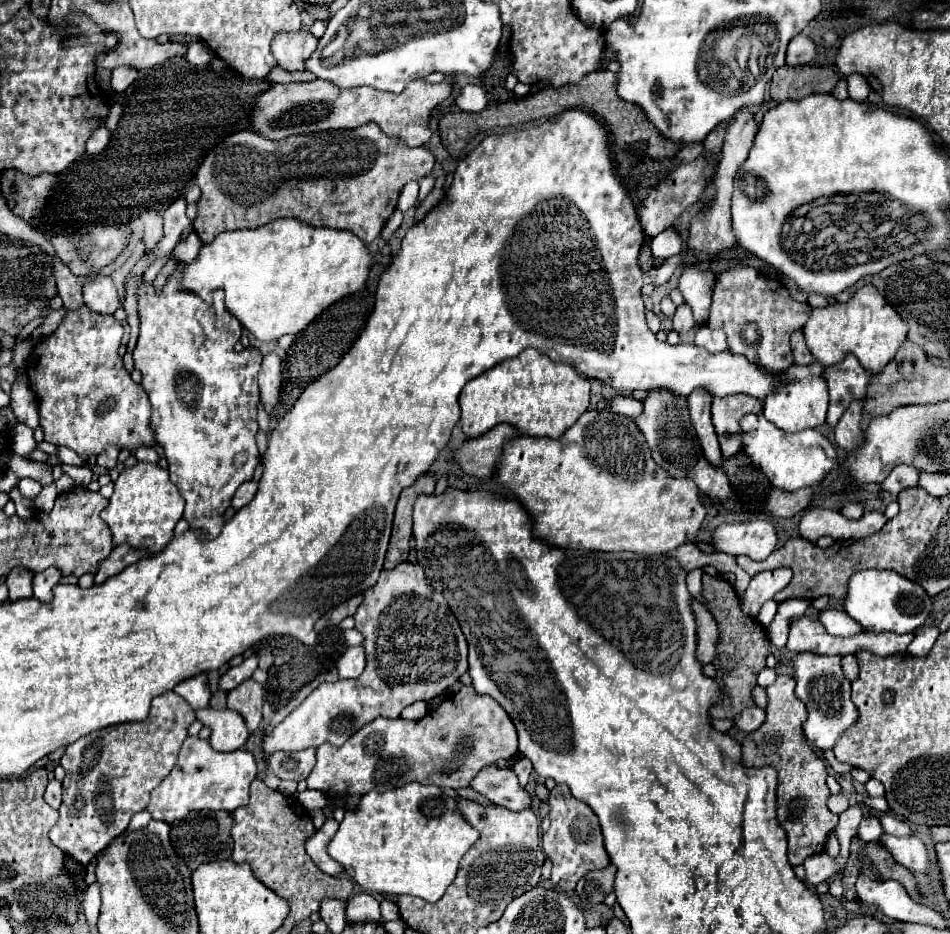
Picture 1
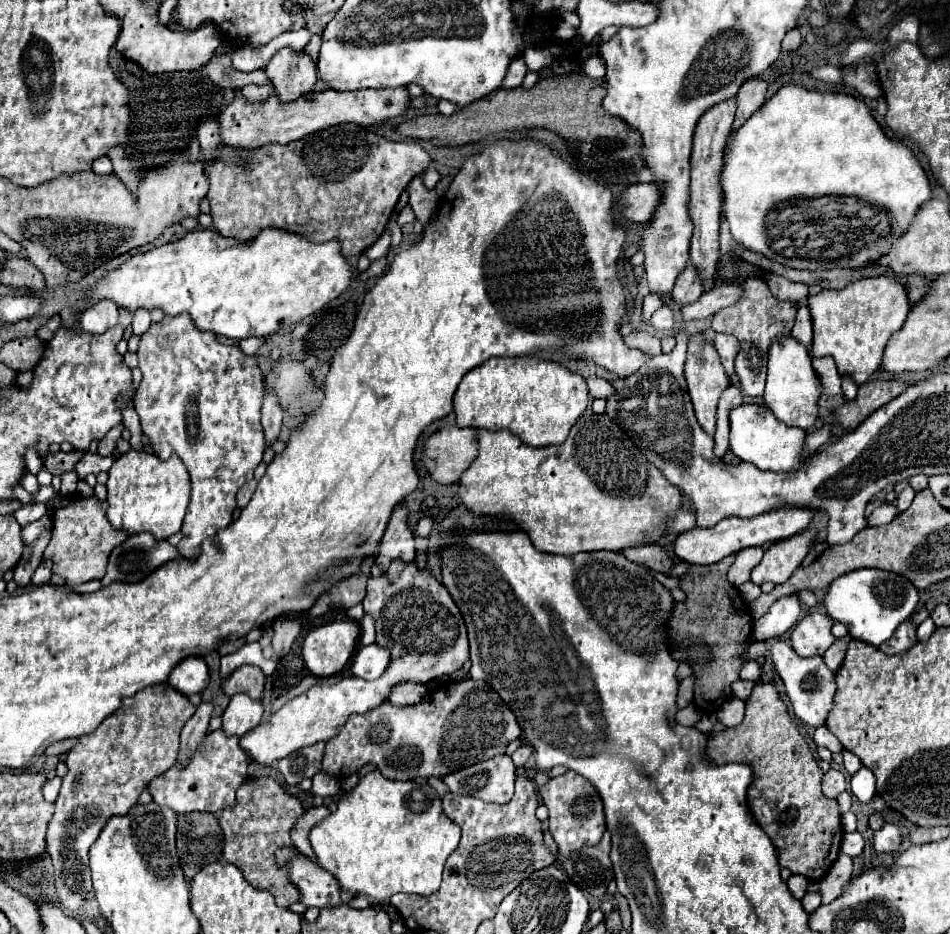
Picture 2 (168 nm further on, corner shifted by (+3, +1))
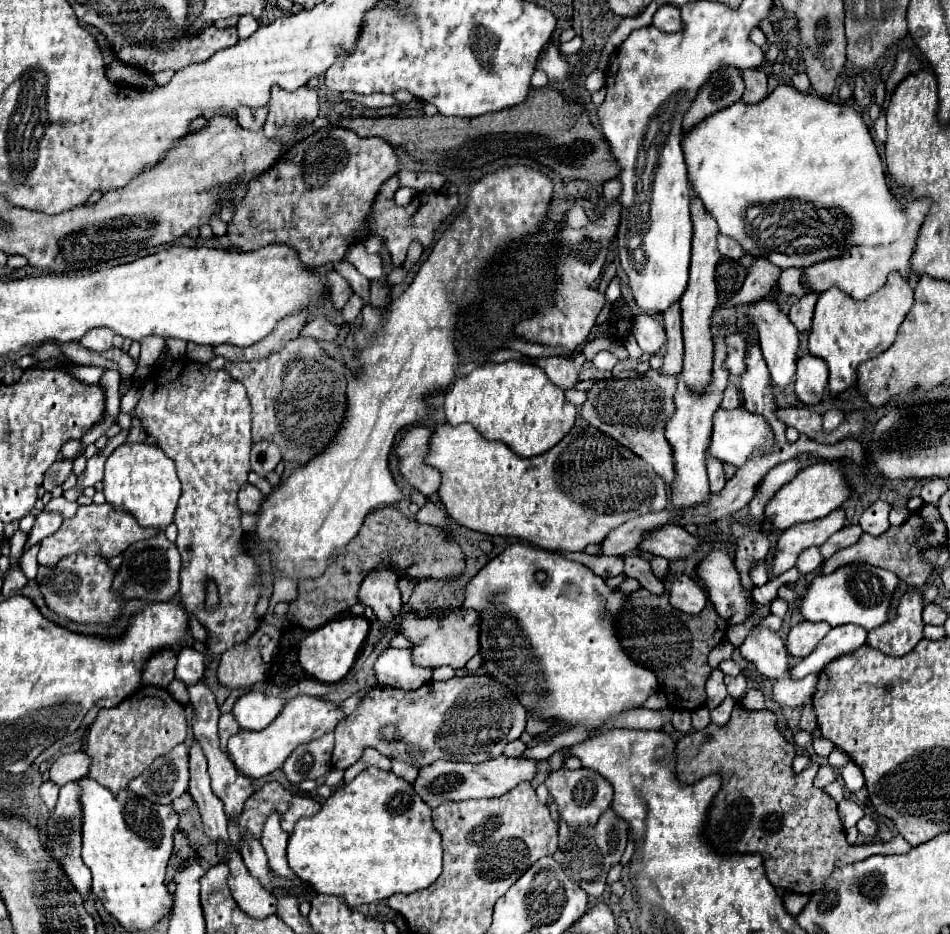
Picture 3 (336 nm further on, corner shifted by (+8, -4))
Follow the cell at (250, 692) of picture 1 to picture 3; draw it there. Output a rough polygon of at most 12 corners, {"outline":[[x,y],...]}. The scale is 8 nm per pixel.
{"outline":[[237,644],[221,656],[231,690],[265,680],[261,648]]}

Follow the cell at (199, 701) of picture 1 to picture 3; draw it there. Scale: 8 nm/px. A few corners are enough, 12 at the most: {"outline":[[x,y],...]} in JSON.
{"outline":[[191,646],[177,656],[175,676],[197,684],[205,672],[205,656]]}

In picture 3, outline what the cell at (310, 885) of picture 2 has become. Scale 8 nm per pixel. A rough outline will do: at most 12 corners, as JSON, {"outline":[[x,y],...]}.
{"outline":[[279,812],[267,816],[261,844],[269,868],[279,876],[295,876],[287,866],[287,832]]}

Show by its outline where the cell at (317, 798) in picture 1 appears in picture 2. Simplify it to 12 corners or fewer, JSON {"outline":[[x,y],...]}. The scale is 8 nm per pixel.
{"outline":[[326,773],[312,777],[310,793],[330,797],[340,789],[336,777]]}

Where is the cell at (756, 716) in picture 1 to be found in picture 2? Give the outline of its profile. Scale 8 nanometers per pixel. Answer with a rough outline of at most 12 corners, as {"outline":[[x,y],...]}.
{"outline":[[732,697],[720,707],[718,721],[726,727],[740,725],[744,701]]}

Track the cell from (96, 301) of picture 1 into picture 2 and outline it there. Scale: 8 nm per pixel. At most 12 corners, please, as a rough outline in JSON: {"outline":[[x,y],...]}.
{"outline":[[110,299],[82,311],[84,331],[104,333],[118,323]]}

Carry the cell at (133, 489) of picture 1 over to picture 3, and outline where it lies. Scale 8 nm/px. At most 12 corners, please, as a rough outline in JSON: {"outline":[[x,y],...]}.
{"outline":[[147,442],[105,462],[103,492],[145,528],[173,522],[175,462]]}

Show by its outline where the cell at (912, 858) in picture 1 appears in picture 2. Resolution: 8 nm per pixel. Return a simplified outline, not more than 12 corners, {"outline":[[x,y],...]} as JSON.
{"outline":[[892,823],[874,833],[874,849],[894,853],[902,833]]}

